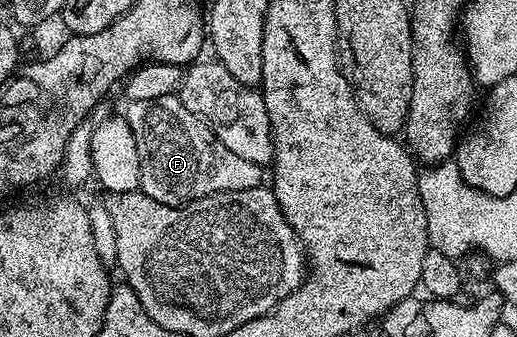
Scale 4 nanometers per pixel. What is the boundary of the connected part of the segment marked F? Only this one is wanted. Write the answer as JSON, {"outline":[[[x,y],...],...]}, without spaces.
{"outline":[[[177,96],[160,100],[136,100],[125,107],[126,123],[136,136],[136,152],[140,152],[139,187],[160,204],[185,206],[209,194],[225,190],[251,190],[263,185],[263,167],[243,160],[220,144],[214,131],[197,118]]]}

